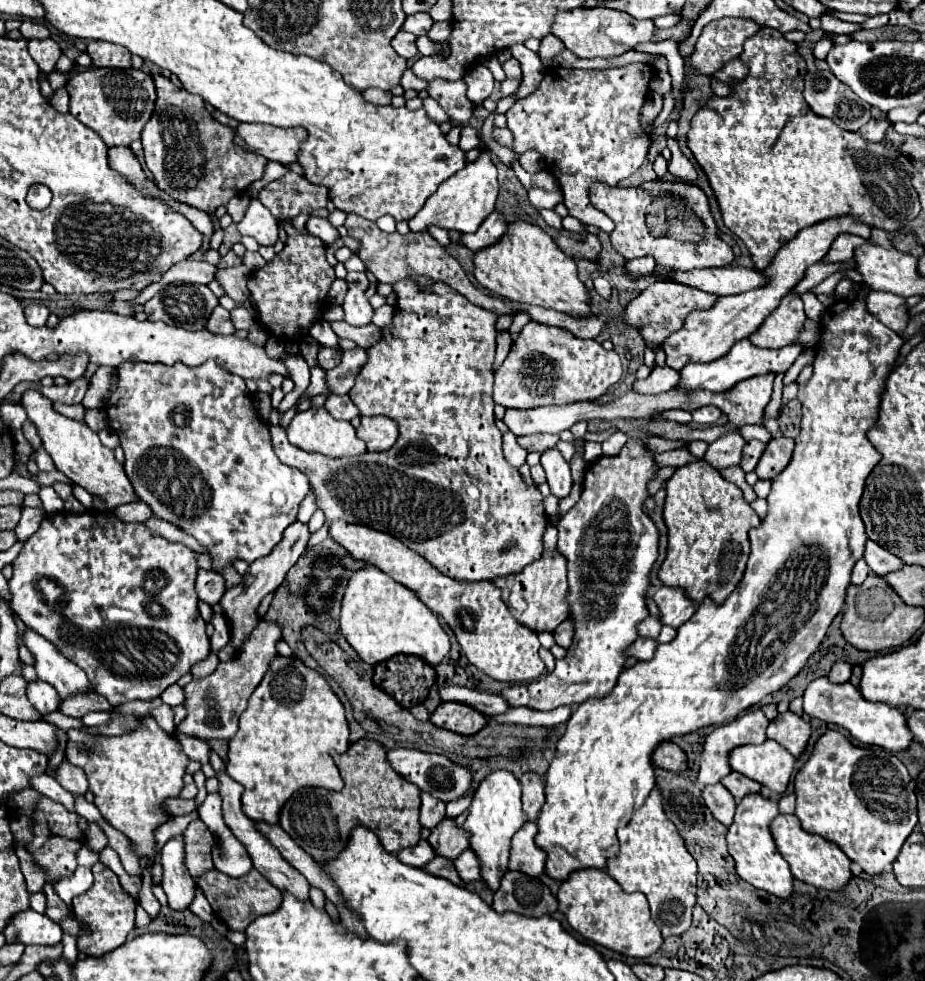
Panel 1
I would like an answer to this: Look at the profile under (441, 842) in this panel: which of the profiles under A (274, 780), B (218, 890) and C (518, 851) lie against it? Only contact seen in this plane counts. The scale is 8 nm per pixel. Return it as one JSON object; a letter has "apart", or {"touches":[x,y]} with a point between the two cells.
{"A":"apart","B":"apart","C":"apart"}

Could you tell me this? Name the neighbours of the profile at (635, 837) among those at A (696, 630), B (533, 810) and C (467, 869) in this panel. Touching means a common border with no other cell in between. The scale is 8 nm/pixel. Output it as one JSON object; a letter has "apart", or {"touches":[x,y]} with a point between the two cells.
{"A":{"touches":[623,826]},"B":"apart","C":"apart"}

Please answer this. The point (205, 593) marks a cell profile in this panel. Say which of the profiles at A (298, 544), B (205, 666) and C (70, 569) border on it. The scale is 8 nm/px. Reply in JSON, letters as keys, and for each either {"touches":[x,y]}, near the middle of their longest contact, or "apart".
{"A":{"touches":[222,595]},"B":"apart","C":{"touches":[195,586]}}

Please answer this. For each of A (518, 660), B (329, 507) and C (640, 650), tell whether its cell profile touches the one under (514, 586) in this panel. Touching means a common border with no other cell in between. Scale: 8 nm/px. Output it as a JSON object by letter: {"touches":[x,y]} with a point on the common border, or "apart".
{"A":{"touches":[510,611]},"B":{"touches":[522,569]},"C":"apart"}

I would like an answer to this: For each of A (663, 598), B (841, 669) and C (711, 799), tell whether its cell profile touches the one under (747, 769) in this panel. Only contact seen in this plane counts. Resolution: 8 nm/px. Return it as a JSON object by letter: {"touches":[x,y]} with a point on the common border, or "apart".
{"A":"apart","B":"apart","C":"apart"}

